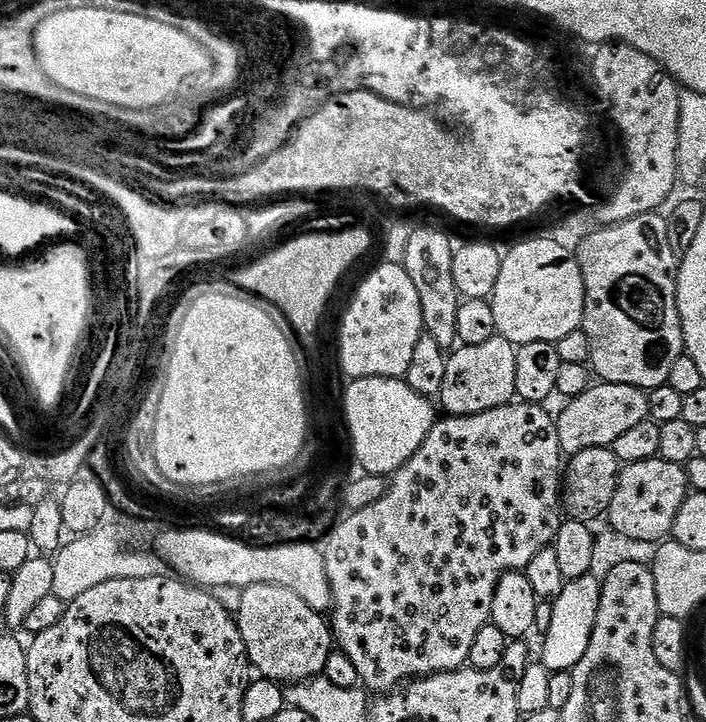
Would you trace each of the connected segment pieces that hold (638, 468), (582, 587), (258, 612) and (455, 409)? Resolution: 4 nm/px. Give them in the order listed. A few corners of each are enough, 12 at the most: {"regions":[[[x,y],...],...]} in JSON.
{"regions":[[[626,464],[606,520],[660,542],[689,494],[687,471]],[[602,580],[567,581],[551,601],[539,663],[571,672],[582,662]],[[286,586],[240,593],[248,663],[281,686],[323,676],[329,621]],[[460,344],[438,397],[450,416],[513,403],[517,345]]]}

